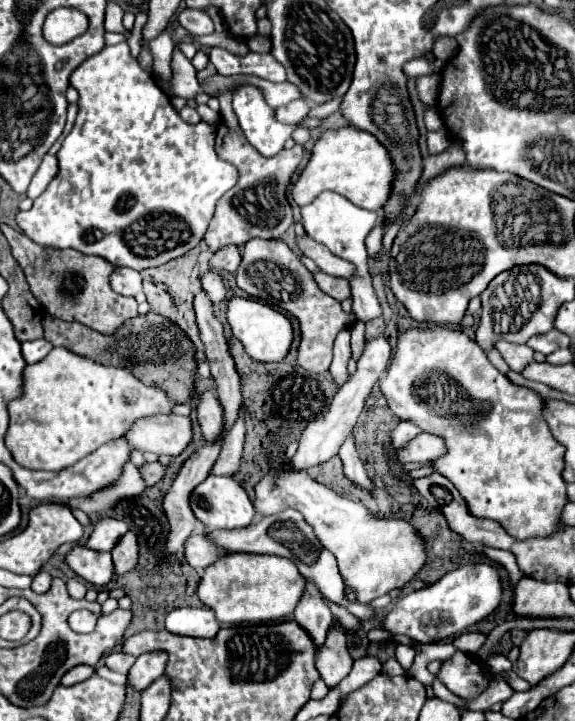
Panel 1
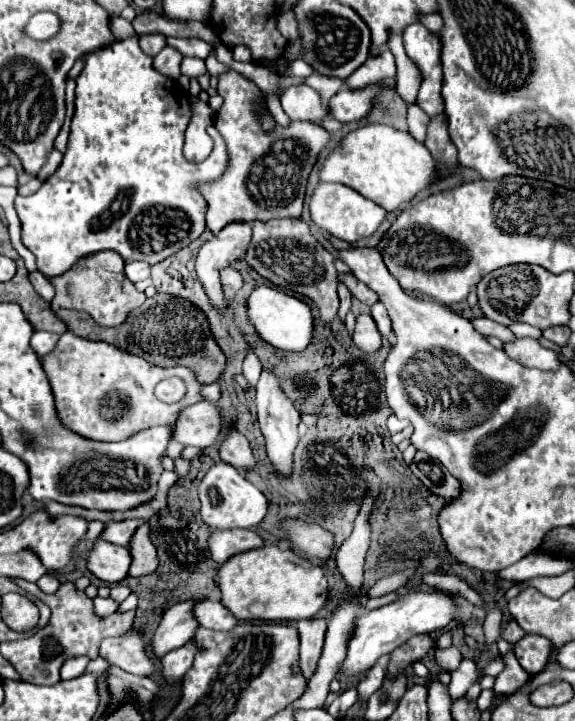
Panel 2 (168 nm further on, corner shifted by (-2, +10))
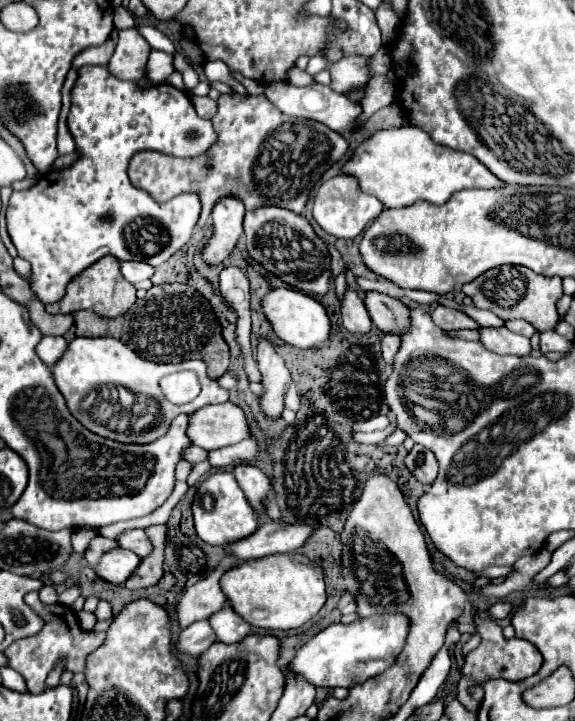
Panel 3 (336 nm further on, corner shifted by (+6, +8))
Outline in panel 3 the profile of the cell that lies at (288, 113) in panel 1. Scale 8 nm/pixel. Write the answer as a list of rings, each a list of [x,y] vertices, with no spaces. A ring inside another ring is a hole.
[[[272,82],[272,84],[264,86],[264,96],[286,116],[314,120],[336,132],[344,132],[344,134],[350,134],[356,128],[356,118],[362,112],[360,106],[352,104],[348,98],[332,92],[328,86],[322,86],[322,84],[308,84],[308,86],[298,88],[298,86],[286,84],[286,82]]]

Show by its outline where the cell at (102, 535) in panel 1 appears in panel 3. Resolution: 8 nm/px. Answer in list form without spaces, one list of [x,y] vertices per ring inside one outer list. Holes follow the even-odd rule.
[[[126,530],[122,532],[118,538],[116,538],[118,546],[120,548],[126,548],[126,550],[132,550],[134,554],[138,554],[140,558],[148,556],[152,552],[152,546],[144,534],[144,530]]]

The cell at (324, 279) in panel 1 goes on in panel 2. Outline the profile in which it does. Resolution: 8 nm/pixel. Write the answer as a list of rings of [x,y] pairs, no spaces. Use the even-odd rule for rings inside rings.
[[[340,274],[340,280],[348,286],[348,290],[352,292],[352,296],[356,296],[360,302],[364,302],[366,306],[374,306],[378,302],[378,294],[368,290],[368,286],[364,286],[358,278],[354,278],[352,274]]]

